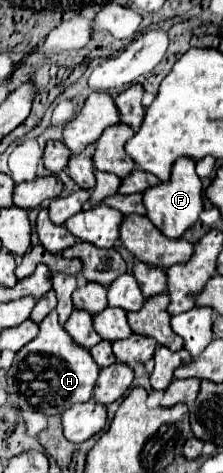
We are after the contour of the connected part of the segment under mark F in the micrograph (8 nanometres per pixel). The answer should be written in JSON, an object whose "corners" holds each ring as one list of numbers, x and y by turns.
{"corners":[[179,158,173,164,171,170,171,178,169,182,161,182,157,186,151,186,143,192,143,200,147,206,147,216,151,218,151,222,169,238,179,238,183,236,183,232,193,226,201,212,205,210,203,206,203,184,201,178,195,172,195,162,193,158]]}

